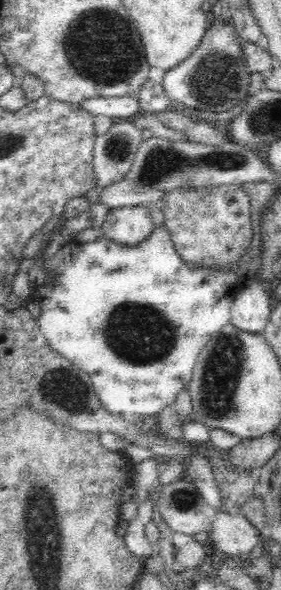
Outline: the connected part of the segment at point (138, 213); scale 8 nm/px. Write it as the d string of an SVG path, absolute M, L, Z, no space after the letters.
M148 205L120 207L107 212L103 236L120 244L134 245L149 236L154 222Z

